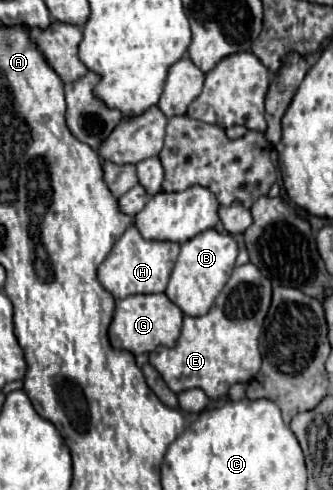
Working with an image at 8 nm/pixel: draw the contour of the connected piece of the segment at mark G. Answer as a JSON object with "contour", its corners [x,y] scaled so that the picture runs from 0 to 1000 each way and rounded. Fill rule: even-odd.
{"contour":[[[405,600],[351,612],[345,641],[327,665],[327,698],[351,714],[381,714],[399,727],[459,718],[471,706],[526,706],[544,682],[550,637],[495,600]]]}

